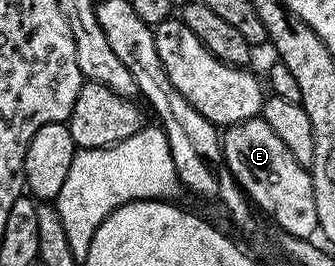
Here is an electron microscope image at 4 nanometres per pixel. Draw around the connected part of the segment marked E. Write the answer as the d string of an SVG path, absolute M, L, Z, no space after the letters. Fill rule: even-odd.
M256 116L243 122L234 122L222 131L221 137L229 172L248 199L260 211L263 209L280 226L278 229L282 233L314 239L319 230L319 221L310 169L302 166L293 152L285 148L277 132L265 124L263 117Z

